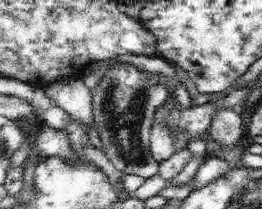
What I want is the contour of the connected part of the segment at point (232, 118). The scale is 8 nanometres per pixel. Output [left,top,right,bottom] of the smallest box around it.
[202,92,243,147]

